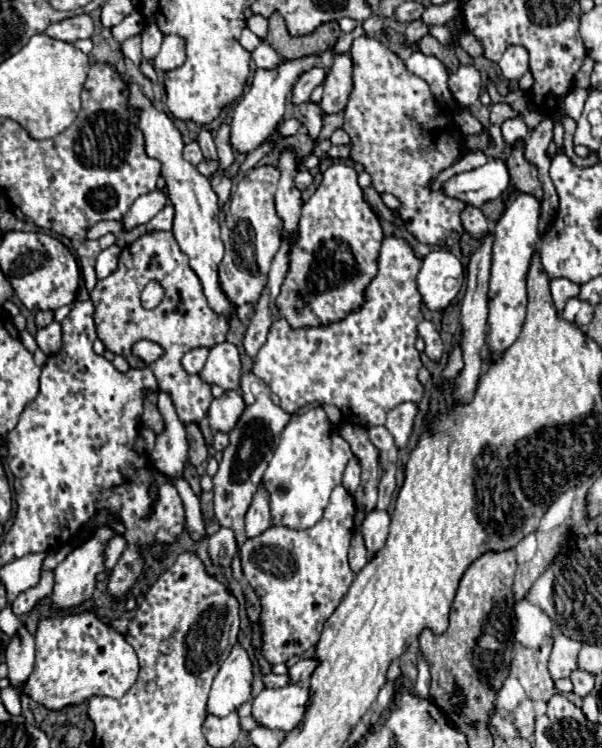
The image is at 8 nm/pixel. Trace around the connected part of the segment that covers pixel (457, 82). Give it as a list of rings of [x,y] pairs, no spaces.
[[[459,66],[459,70],[449,76],[449,90],[463,108],[477,102],[481,92],[481,76],[475,66]]]

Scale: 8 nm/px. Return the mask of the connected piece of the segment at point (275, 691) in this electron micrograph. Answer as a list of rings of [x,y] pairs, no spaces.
[[[289,684],[285,688],[265,688],[251,702],[253,718],[269,730],[289,732],[303,722],[303,716],[311,704],[309,688]]]

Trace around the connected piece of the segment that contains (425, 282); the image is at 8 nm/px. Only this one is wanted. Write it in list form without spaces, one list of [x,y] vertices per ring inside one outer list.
[[[433,250],[423,258],[417,274],[417,288],[429,310],[443,310],[457,296],[463,284],[463,266],[447,250]]]

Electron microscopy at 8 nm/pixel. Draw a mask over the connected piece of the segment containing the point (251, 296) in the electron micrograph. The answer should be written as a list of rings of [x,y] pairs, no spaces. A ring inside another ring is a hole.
[[[257,166],[237,184],[231,194],[231,204],[221,228],[225,256],[219,264],[219,284],[233,306],[257,304],[267,284],[271,260],[281,244],[283,222],[275,214],[275,192],[279,184],[279,170],[273,166]]]

